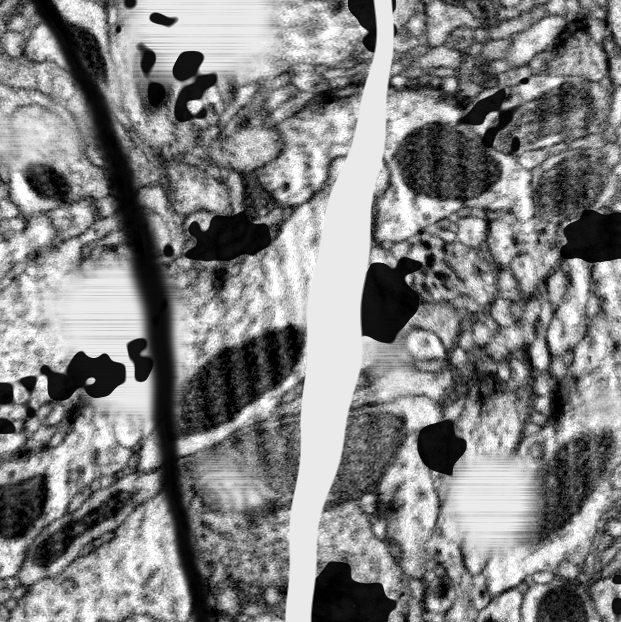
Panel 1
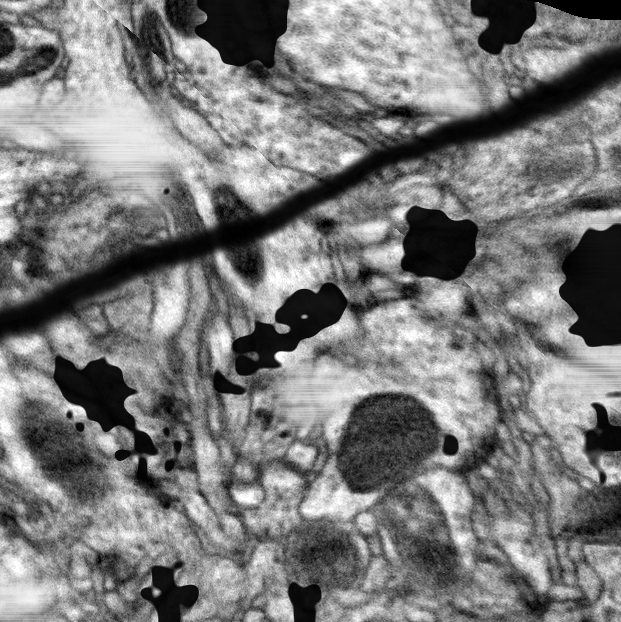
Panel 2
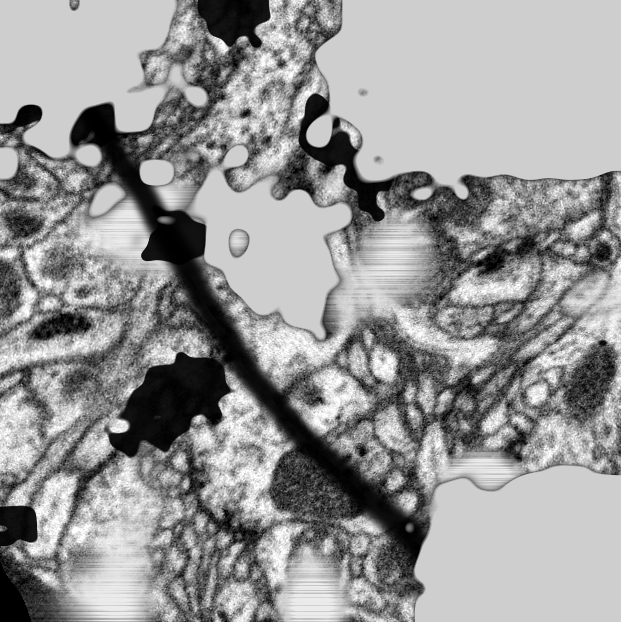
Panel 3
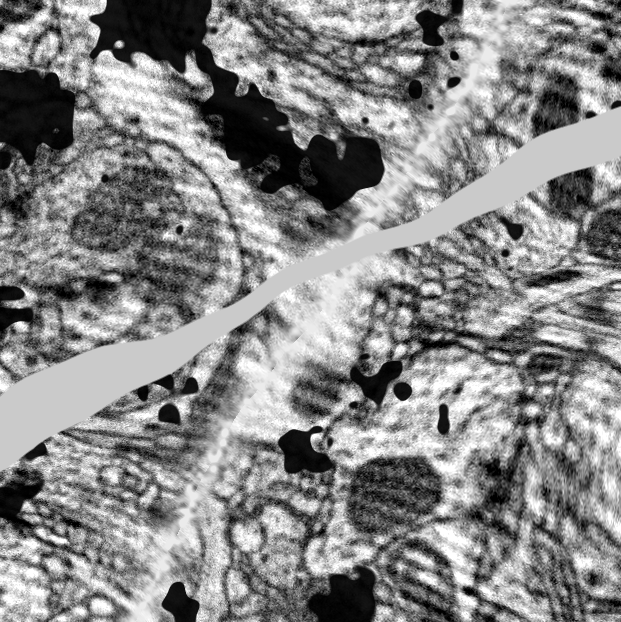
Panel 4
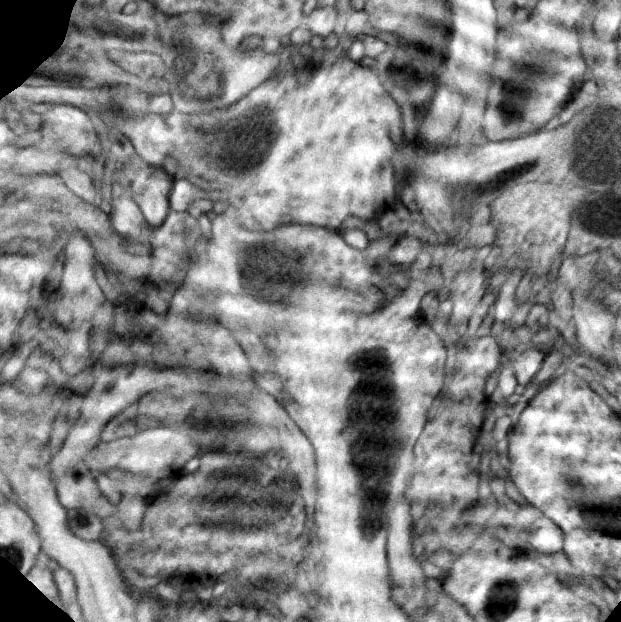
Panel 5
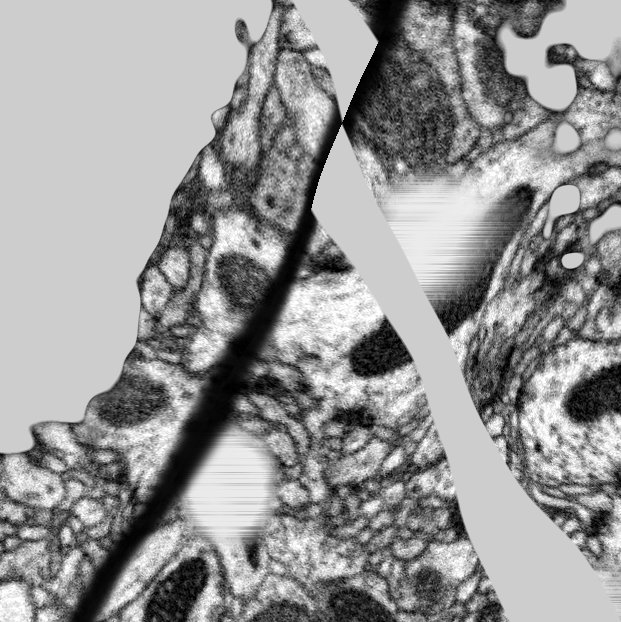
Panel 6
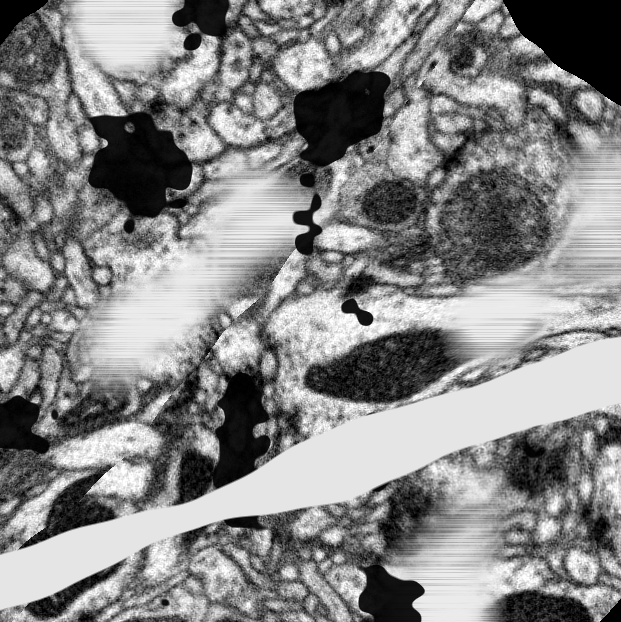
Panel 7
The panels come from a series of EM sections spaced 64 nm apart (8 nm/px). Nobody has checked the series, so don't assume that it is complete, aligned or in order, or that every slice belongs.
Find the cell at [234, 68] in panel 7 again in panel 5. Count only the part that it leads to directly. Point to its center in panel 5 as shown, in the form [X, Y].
[44, 225]

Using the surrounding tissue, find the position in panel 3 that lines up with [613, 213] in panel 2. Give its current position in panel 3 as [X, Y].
[24, 354]

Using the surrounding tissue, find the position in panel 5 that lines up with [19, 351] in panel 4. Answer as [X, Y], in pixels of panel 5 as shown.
[78, 491]

